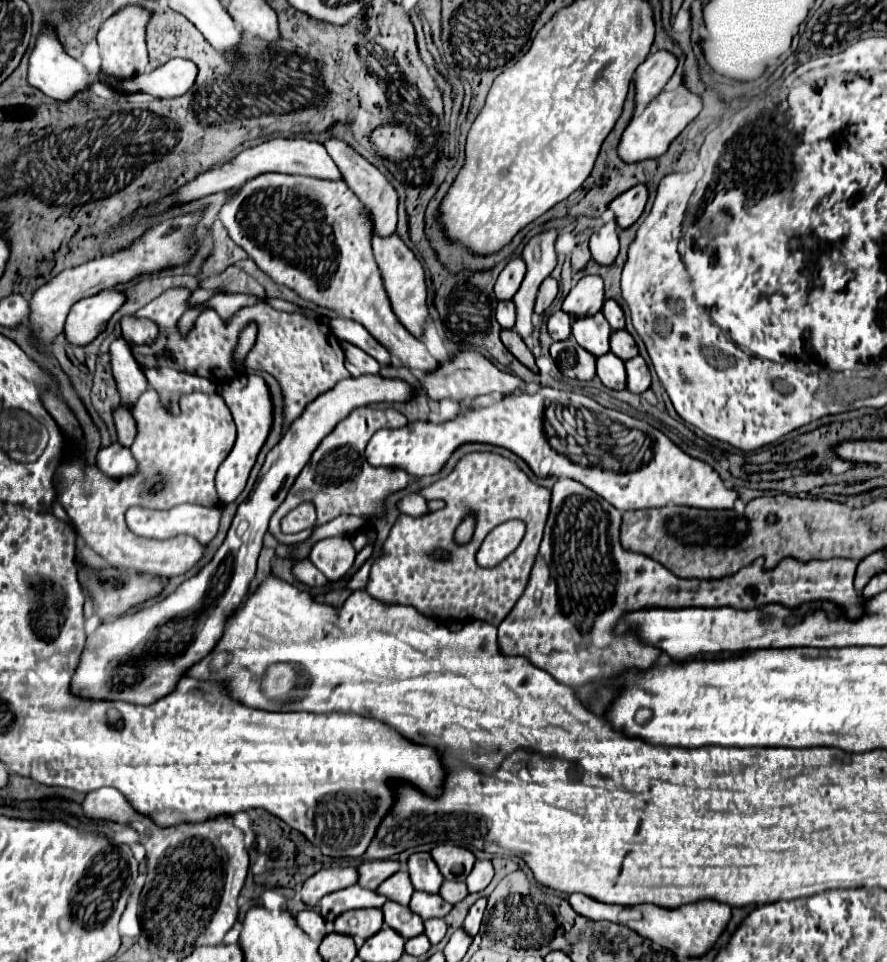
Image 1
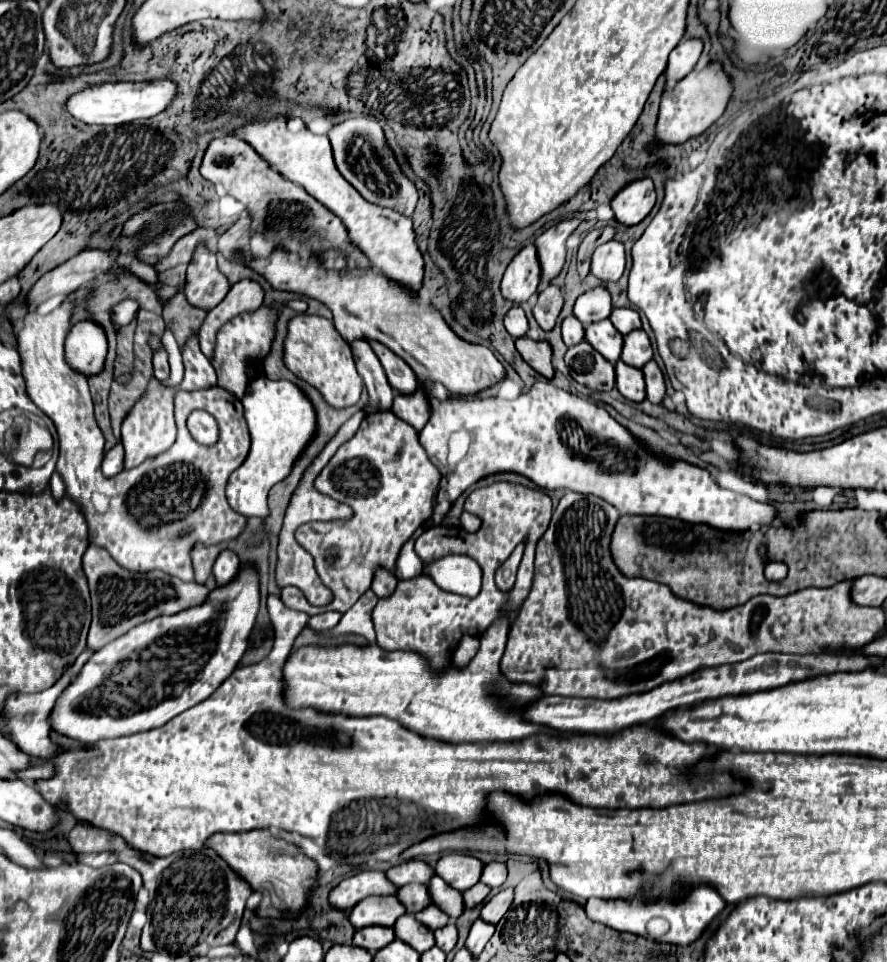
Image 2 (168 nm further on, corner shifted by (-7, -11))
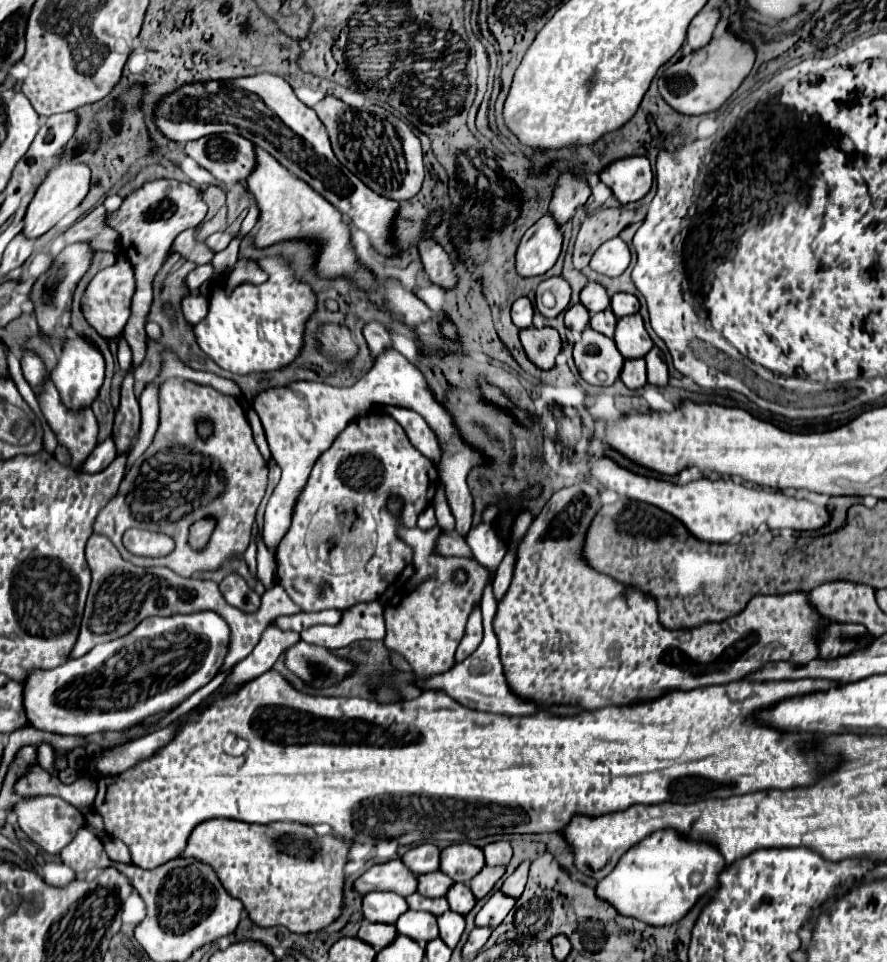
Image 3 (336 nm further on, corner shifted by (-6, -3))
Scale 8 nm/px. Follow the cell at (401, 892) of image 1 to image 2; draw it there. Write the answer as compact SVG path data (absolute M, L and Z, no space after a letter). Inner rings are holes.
M407 884L399 888L397 898L403 902L403 906L407 908L409 914L415 914L423 908L427 908L431 904L431 898L427 894L427 886L425 884Z

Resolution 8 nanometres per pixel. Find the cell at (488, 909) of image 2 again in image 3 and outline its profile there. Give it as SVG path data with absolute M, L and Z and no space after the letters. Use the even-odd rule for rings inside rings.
M528 862L520 864L520 866L516 868L516 872L510 874L510 876L504 880L500 892L506 894L506 896L510 896L510 898L520 898L520 894L522 894L522 890L524 890L524 884L526 884L526 878L528 878L528 866L530 866Z

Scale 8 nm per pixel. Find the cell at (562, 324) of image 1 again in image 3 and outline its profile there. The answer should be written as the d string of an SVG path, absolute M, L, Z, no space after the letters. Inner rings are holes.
M574 304L572 308L566 310L564 322L566 322L566 328L568 328L568 330L572 330L574 334L580 334L580 332L588 326L590 314L588 314L588 310L586 310L582 304Z

